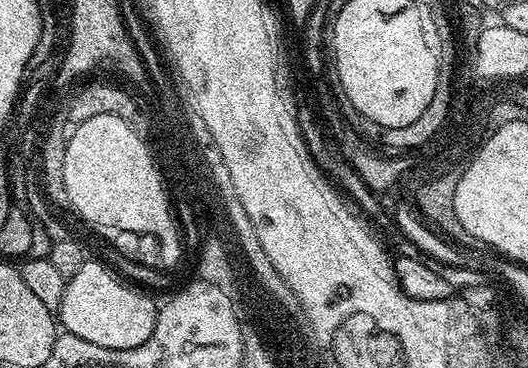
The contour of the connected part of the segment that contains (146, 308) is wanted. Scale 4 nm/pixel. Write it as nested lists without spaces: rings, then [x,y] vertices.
[[[88,259],[78,275],[67,278],[58,321],[63,332],[78,335],[78,339],[86,339],[86,343],[98,343],[98,347],[111,349],[133,349],[150,339],[157,312],[157,302],[123,285],[102,262]]]

